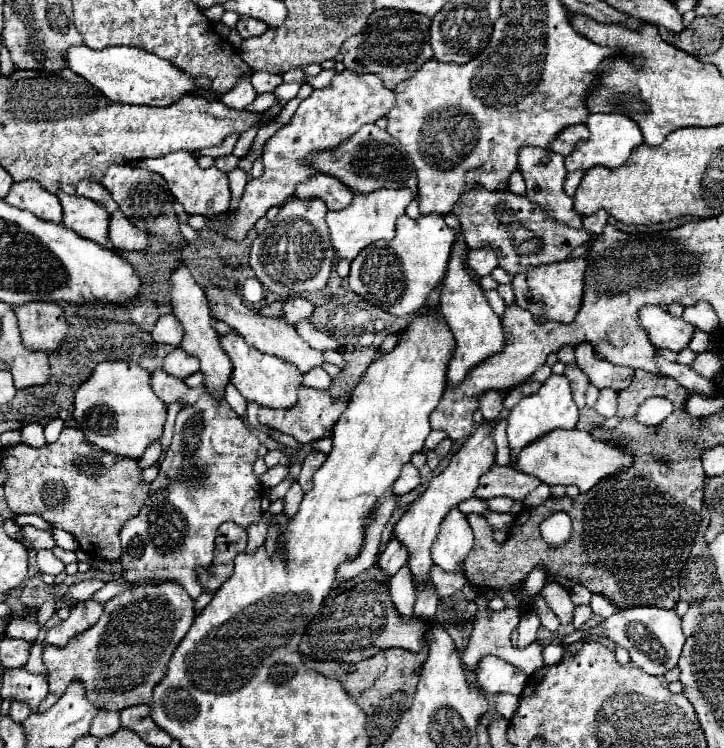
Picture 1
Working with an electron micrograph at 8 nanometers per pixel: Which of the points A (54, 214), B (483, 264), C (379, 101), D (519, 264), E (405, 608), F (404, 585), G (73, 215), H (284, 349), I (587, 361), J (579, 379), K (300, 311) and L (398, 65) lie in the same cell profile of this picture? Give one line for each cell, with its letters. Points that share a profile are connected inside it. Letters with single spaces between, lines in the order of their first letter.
A
B
C
D
E F
G
H
I
J
K
L

